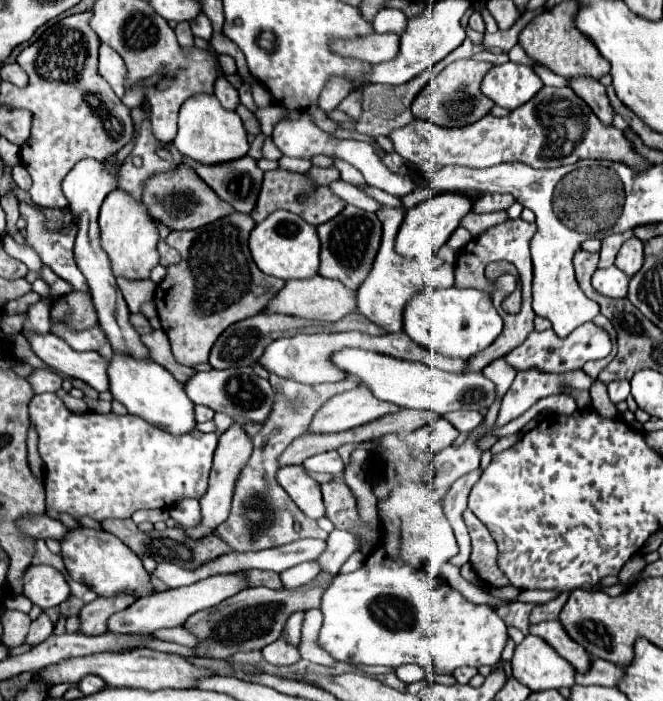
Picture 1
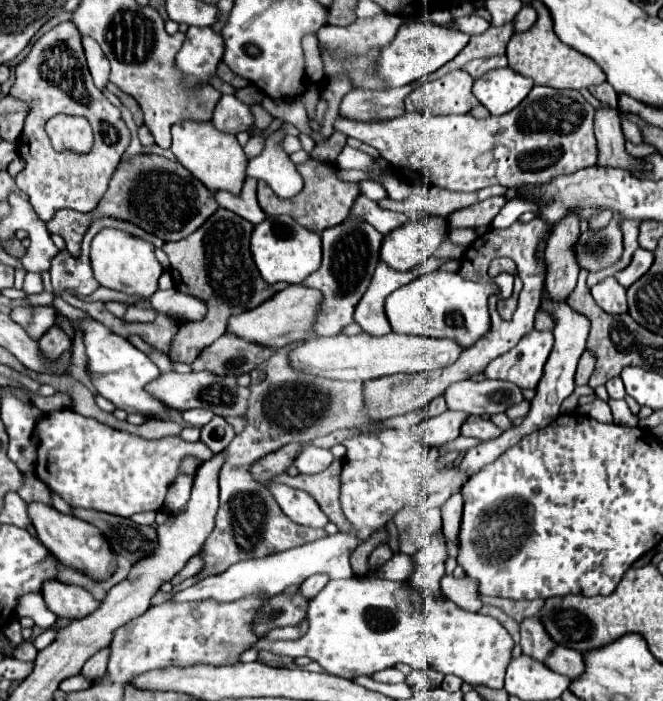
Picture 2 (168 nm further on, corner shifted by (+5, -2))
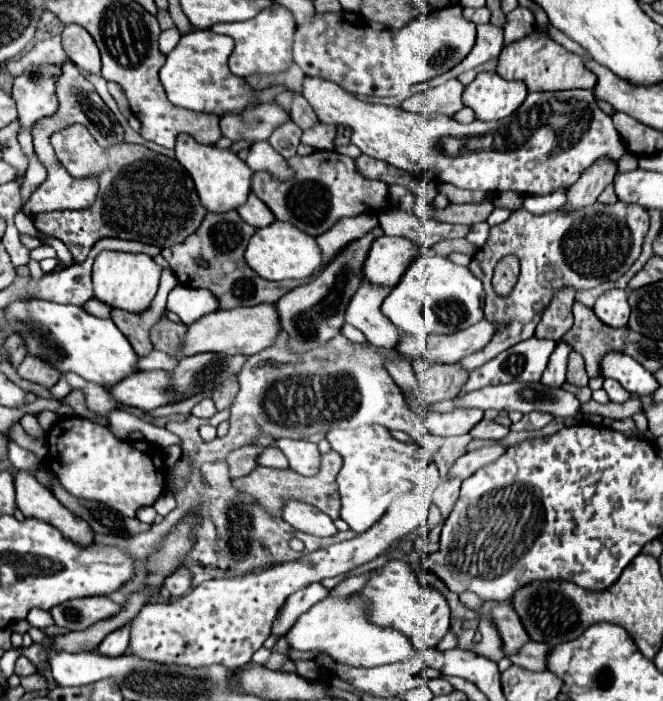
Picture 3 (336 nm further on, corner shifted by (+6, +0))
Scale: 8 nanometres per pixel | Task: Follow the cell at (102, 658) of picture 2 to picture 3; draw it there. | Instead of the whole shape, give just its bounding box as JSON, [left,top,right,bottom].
[97,626,129,656]

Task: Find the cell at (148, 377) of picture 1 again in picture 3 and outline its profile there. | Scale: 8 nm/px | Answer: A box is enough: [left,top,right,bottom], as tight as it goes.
[5,300,139,388]

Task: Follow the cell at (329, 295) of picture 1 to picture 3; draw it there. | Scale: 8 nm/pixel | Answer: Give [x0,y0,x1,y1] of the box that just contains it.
[181,304,281,356]

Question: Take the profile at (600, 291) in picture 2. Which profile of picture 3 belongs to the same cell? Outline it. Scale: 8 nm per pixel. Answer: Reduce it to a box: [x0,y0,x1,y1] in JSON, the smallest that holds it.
[593,288,631,328]

